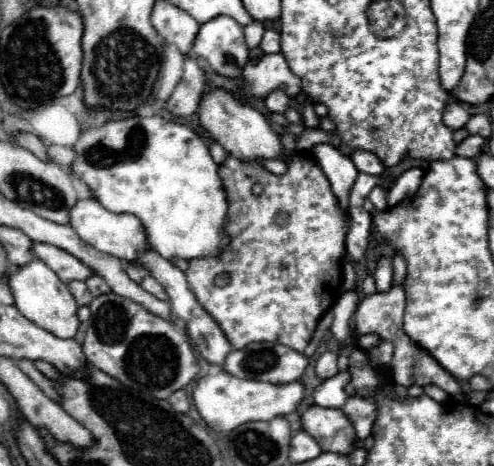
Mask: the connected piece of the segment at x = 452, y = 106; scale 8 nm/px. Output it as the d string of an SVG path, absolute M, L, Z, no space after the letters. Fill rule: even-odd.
M451 100L451 102L447 104L447 108L445 108L443 124L445 124L447 128L451 128L451 130L459 130L459 128L463 128L463 126L467 124L469 118L471 118L471 116L469 116L469 112L465 110L465 106L463 106L461 102L457 102L457 100Z

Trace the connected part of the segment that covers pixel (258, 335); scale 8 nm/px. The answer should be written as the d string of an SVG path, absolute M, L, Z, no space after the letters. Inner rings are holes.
M299 152L287 154L287 172L281 176L271 174L261 162L243 162L235 156L227 156L219 166L219 176L229 202L223 232L229 236L229 244L217 258L193 258L185 270L189 288L193 290L197 302L213 316L213 320L225 332L229 344L239 350L251 342L279 342L297 352L303 352L313 332L337 298L341 294L341 260L345 254L345 236L349 232L349 214L343 212L339 200L331 192L329 180L323 174L319 162L313 156L303 156ZM259 182L263 192L255 196L251 192L253 184ZM227 272L231 282L227 286L215 286L215 276Z

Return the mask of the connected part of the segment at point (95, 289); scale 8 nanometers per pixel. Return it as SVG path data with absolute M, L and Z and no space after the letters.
M91 274L91 276L85 280L85 284L87 284L87 288L89 288L89 292L91 292L93 296L101 296L101 294L105 294L105 292L111 292L111 288L105 284L105 280L101 280L101 276L97 276L97 274Z

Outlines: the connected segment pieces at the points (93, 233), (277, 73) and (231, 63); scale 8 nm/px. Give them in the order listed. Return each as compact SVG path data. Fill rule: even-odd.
M83 198L77 200L77 204L69 210L69 224L71 228L79 234L79 238L87 244L91 244L93 248L97 248L99 252L111 254L119 260L127 260L133 262L143 250L149 248L145 230L141 228L141 222L137 220L137 216L133 214L115 214L105 210L95 198Z
M267 54L257 64L249 62L243 70L245 74L245 94L255 94L265 98L273 90L285 90L289 98L297 98L301 90L301 78L295 76L287 60L281 54Z
M217 16L217 18L201 24L197 38L195 38L195 44L193 44L193 52L197 56L205 58L207 64L219 76L225 76L225 78L231 78L231 80L241 78L241 70L249 60L249 48L247 48L245 38L243 38L243 28L229 16Z

